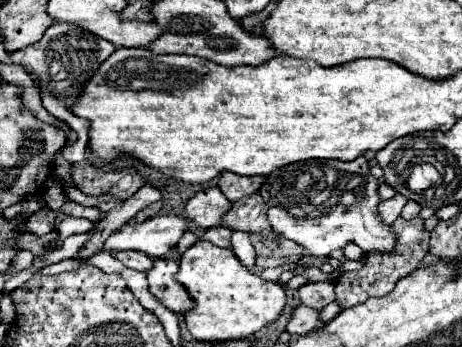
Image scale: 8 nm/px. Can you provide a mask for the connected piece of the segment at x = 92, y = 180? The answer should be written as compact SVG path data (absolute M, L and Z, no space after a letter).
M75 164L73 184L89 196L113 194L121 200L127 200L133 192L137 192L143 186L143 180L133 168L125 168L117 174L113 174L113 172L101 172L93 166Z

